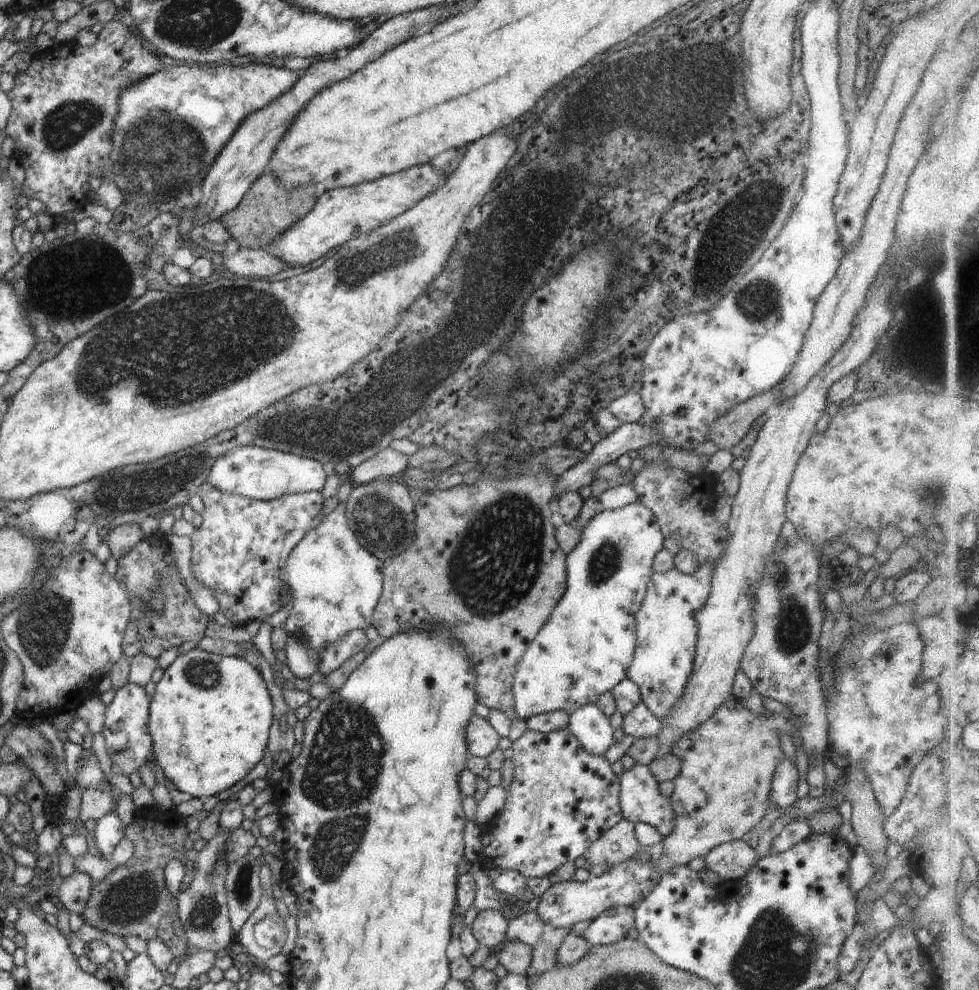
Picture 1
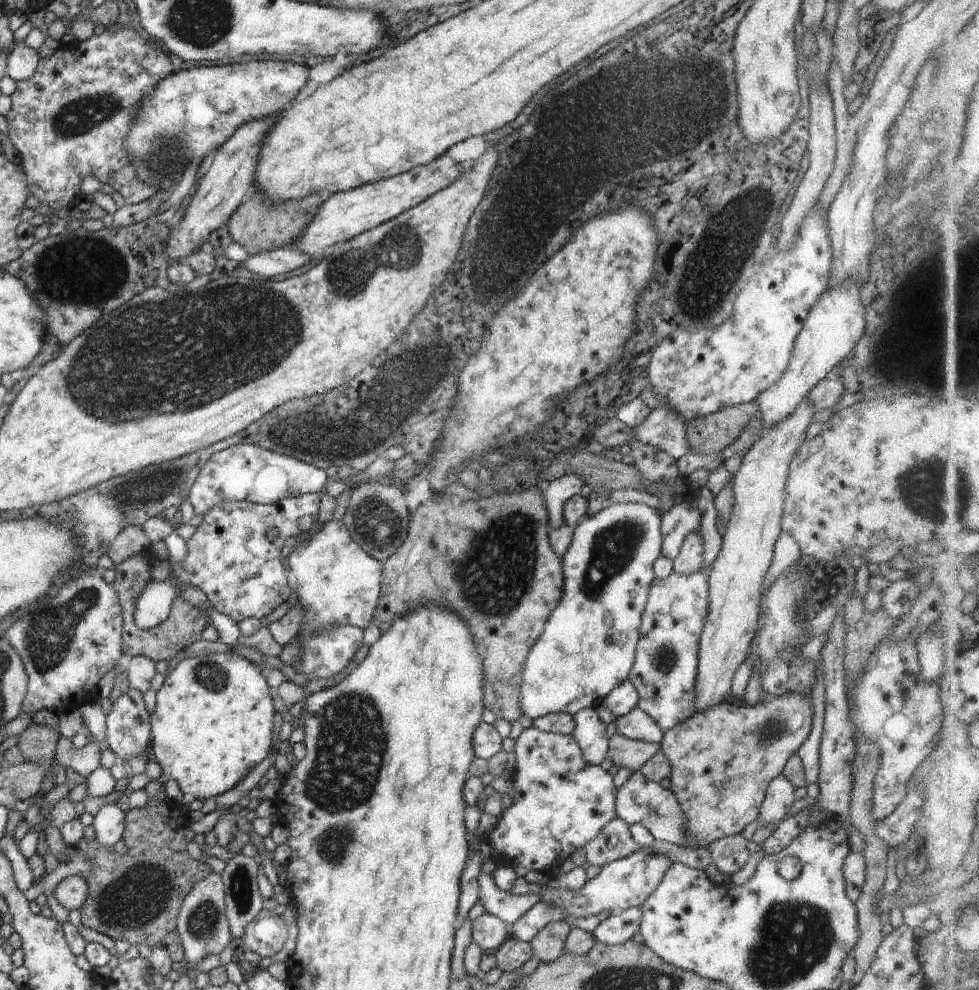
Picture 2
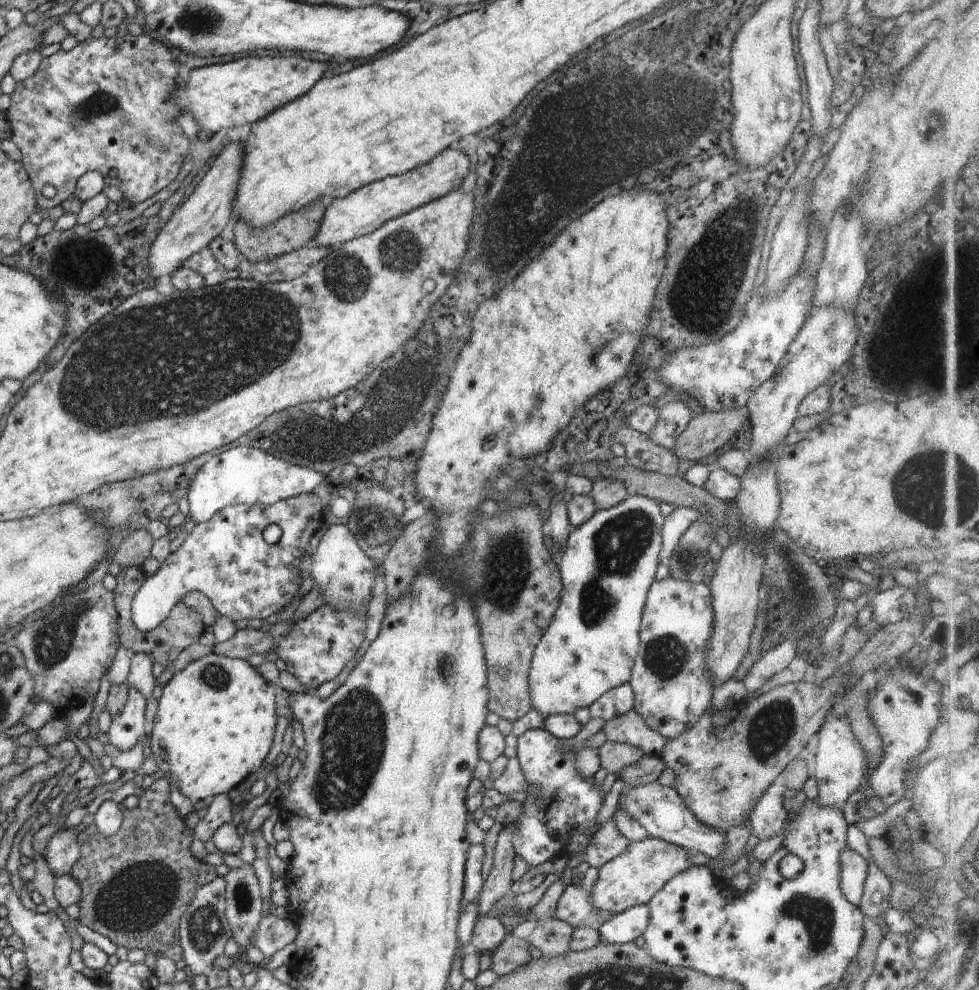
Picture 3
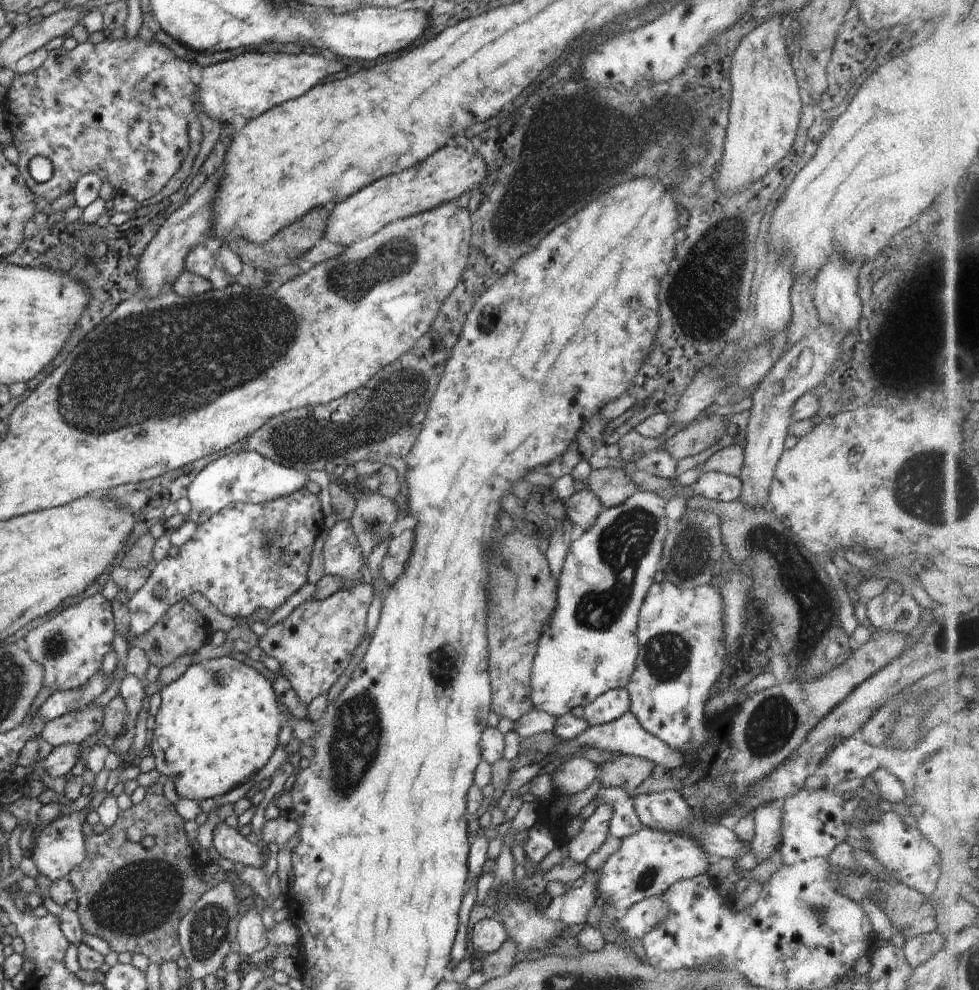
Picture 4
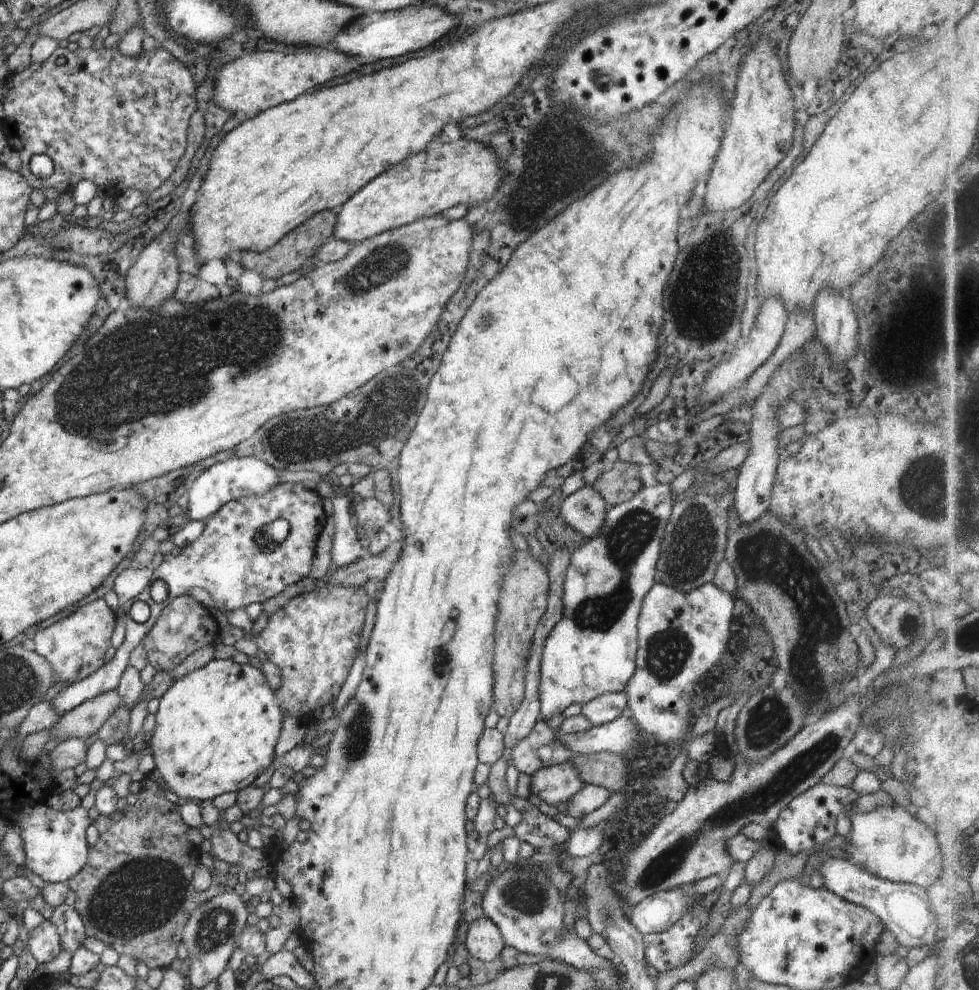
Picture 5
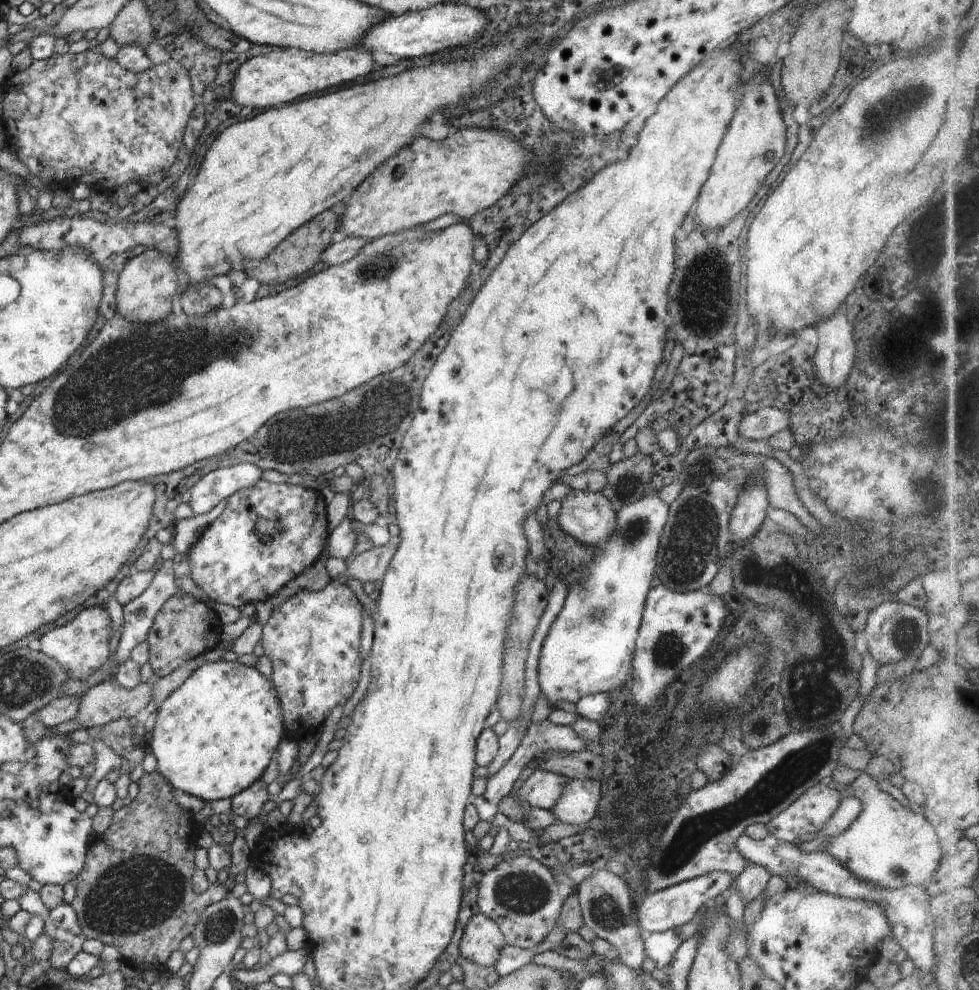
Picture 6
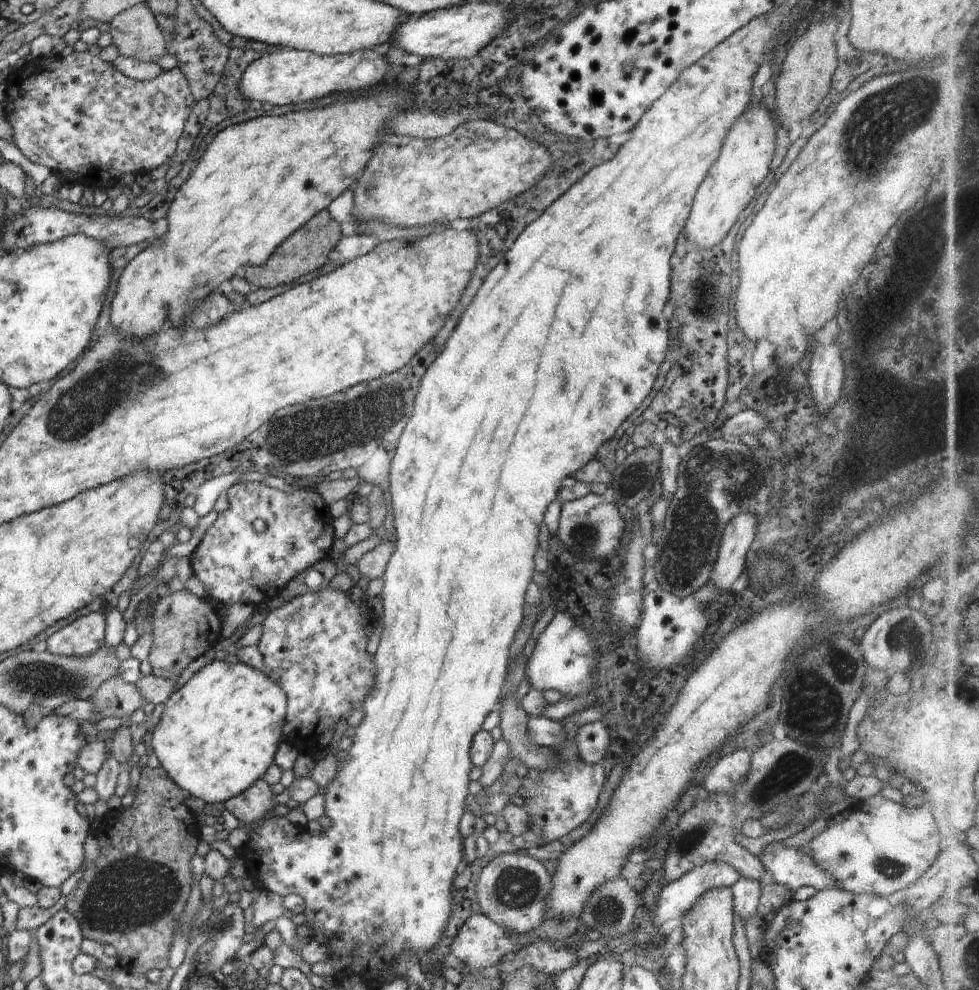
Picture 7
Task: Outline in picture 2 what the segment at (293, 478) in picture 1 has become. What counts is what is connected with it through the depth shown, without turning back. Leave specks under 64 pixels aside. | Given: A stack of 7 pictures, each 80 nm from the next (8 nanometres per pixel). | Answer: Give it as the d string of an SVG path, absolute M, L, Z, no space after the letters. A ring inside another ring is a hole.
M240 444L240 446L232 446L224 452L214 454L206 464L204 470L200 470L200 476L197 482L194 482L192 490L188 496L188 502L194 508L196 515L206 514L212 506L216 506L220 499L247 501L253 504L270 505L279 502L285 497L296 497L307 493L320 493L324 489L324 485L330 478L324 470L315 466L314 463L303 462L302 459L296 459L294 456L286 454L274 454L268 450L262 450L258 446L250 446L250 444Z

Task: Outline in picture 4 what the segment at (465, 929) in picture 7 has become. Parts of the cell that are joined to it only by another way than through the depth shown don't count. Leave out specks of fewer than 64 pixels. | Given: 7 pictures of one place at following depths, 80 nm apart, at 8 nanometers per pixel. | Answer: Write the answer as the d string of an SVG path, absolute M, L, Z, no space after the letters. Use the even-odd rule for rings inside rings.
M484 919L472 928L470 942L474 946L475 956L481 957L497 952L507 938L507 931L500 922L493 919Z

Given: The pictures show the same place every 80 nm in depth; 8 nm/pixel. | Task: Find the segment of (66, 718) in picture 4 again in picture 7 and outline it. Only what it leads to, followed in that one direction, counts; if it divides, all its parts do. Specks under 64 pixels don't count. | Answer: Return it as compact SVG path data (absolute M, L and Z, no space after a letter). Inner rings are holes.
M120 677L104 682L90 699L93 700L99 720L106 717L128 719L135 710L142 708L147 702L136 685Z

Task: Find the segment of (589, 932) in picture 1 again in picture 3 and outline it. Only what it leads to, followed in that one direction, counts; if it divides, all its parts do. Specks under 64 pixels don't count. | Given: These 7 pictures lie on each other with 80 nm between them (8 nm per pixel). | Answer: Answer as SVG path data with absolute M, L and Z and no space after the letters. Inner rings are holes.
M637 905L604 922L597 932L604 943L627 944L643 936L648 922L650 922L648 906Z

